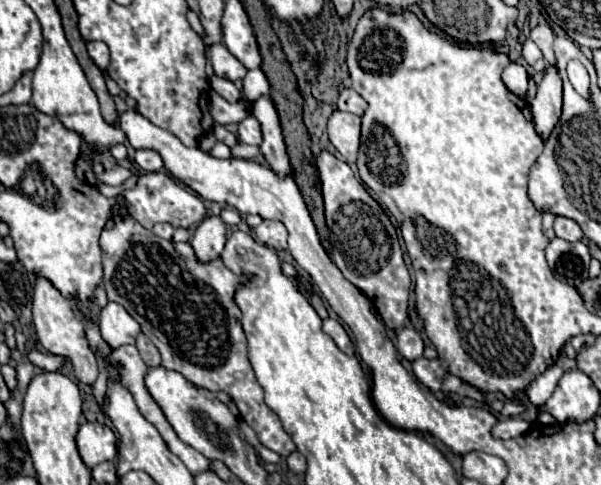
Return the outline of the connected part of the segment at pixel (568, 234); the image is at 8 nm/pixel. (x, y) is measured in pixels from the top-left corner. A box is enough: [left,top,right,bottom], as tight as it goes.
[555,217,583,241]

